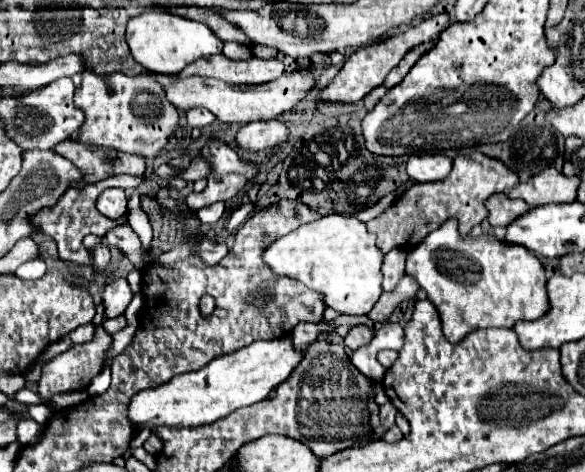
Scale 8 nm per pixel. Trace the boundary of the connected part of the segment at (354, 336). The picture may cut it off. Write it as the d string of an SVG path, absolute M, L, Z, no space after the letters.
M354 326L354 328L350 328L348 336L344 338L344 344L350 350L358 350L360 346L366 346L366 342L372 340L372 336L374 334L370 332L370 328L366 328L366 326Z

